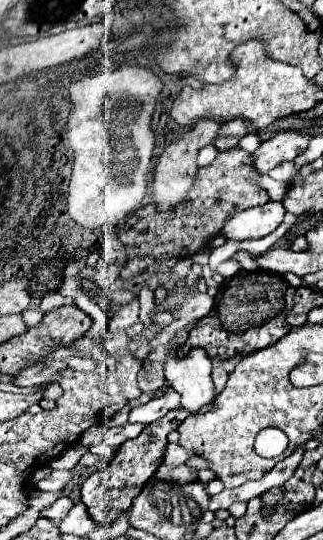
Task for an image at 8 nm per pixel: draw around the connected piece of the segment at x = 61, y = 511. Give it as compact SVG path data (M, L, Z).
M61 496L57 502L53 502L51 506L43 508L39 516L41 516L41 518L49 518L49 520L53 520L55 524L59 524L59 522L67 516L67 510L71 510L71 500L69 500L67 496Z

